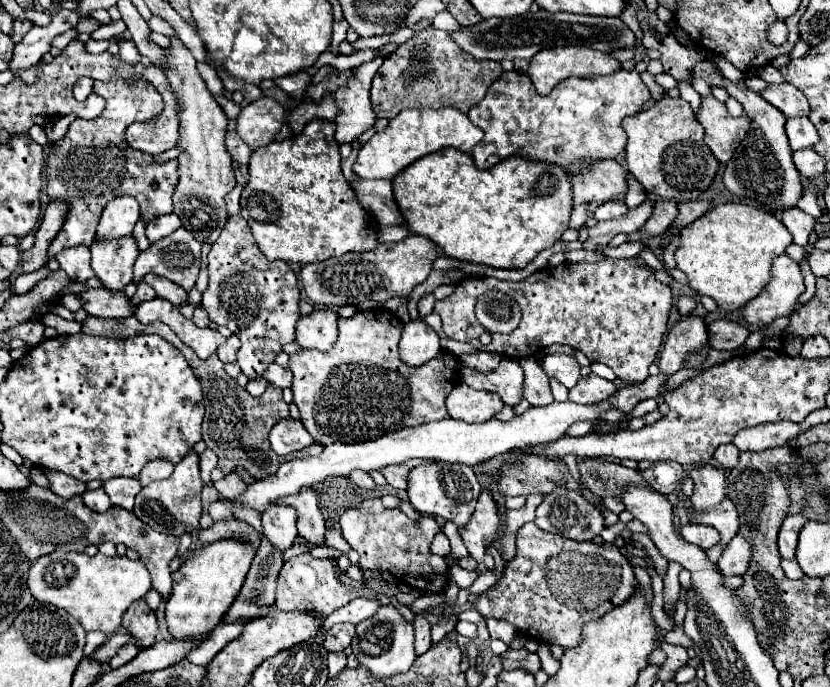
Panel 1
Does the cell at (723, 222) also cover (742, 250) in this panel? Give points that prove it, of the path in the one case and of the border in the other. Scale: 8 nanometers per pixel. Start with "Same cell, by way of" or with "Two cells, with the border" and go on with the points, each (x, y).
Same cell, by way of (725, 244)

